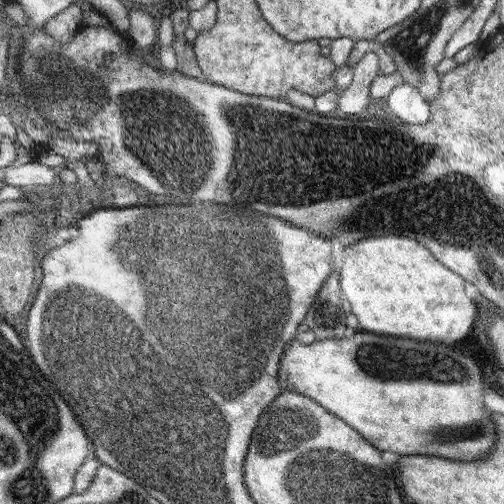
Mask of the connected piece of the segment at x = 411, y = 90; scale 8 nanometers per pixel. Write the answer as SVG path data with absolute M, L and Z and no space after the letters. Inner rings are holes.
M410 84L395 86L384 98L385 107L391 117L400 122L422 125L429 118L429 102Z

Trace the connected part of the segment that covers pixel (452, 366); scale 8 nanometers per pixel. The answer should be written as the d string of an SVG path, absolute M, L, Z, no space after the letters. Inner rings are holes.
M355 334L355 336L343 336L339 338L314 340L310 344L303 344L299 341L291 341L291 344L283 349L282 357L278 362L278 385L281 390L294 390L319 406L323 410L333 413L337 418L341 418L355 432L358 432L377 450L393 452L393 454L423 454L423 456L433 456L443 459L453 459L457 462L475 462L487 456L487 451L494 445L494 424L490 420L489 412L484 408L481 395L482 390L487 386L481 378L481 370L477 368L477 362L461 356L459 352L449 350L447 346L441 344L425 344L425 342L413 342L413 340L393 340L393 338L379 338L373 334Z

